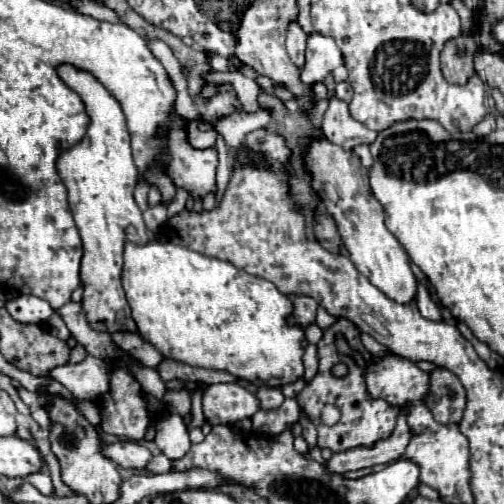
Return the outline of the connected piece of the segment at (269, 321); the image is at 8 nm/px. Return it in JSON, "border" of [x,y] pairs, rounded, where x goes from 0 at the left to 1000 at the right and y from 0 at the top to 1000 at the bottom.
{"border":[[[296,478],[292,486],[248,482],[244,569],[260,605],[276,661],[323,708],[363,716],[383,728],[435,732],[486,752],[506,768],[569,764],[601,748],[601,669],[605,653],[577,637],[581,597],[538,558],[494,546],[450,518],[407,510],[343,482]]]}

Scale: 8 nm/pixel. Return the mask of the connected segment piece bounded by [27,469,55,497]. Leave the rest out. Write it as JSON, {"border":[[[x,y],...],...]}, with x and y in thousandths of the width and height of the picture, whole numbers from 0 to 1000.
{"border":[[[81,931],[77,938],[58,942],[54,954],[58,954],[65,966],[73,966],[85,982],[109,986],[109,970],[105,970],[105,958],[101,958],[101,946],[97,946],[97,935],[93,935],[93,931]]]}

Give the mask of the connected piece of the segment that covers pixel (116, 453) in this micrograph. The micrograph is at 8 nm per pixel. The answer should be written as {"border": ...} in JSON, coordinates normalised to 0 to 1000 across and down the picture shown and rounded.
{"border":[[[236,875],[224,883],[204,883],[204,899],[248,931],[288,931],[296,911],[304,907],[292,887],[268,875]]]}

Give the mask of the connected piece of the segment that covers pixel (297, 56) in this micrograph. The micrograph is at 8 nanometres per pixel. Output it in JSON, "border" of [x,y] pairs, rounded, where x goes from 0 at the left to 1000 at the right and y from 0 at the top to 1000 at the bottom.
{"border":[[[577,46],[569,62],[569,105],[593,137],[601,137],[605,129],[605,81],[609,69],[601,65],[601,58],[589,46]]]}

